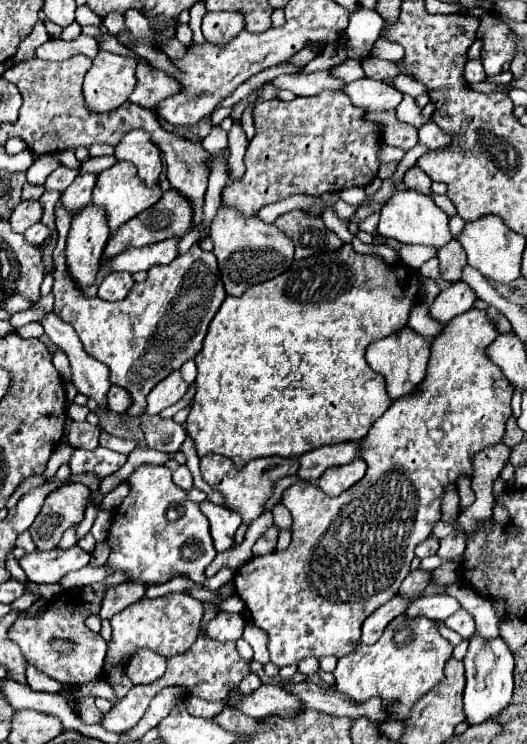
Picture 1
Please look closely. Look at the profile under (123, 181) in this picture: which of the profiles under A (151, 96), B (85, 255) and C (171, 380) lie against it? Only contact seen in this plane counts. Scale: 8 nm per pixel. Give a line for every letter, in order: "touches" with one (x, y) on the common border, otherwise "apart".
A: apart
B: touches (105, 213)
C: apart

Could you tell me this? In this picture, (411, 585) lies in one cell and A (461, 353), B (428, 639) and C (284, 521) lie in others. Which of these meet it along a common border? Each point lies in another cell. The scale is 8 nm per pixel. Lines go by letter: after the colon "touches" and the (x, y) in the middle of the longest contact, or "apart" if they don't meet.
A: touches (401, 582)
B: apart
C: apart

